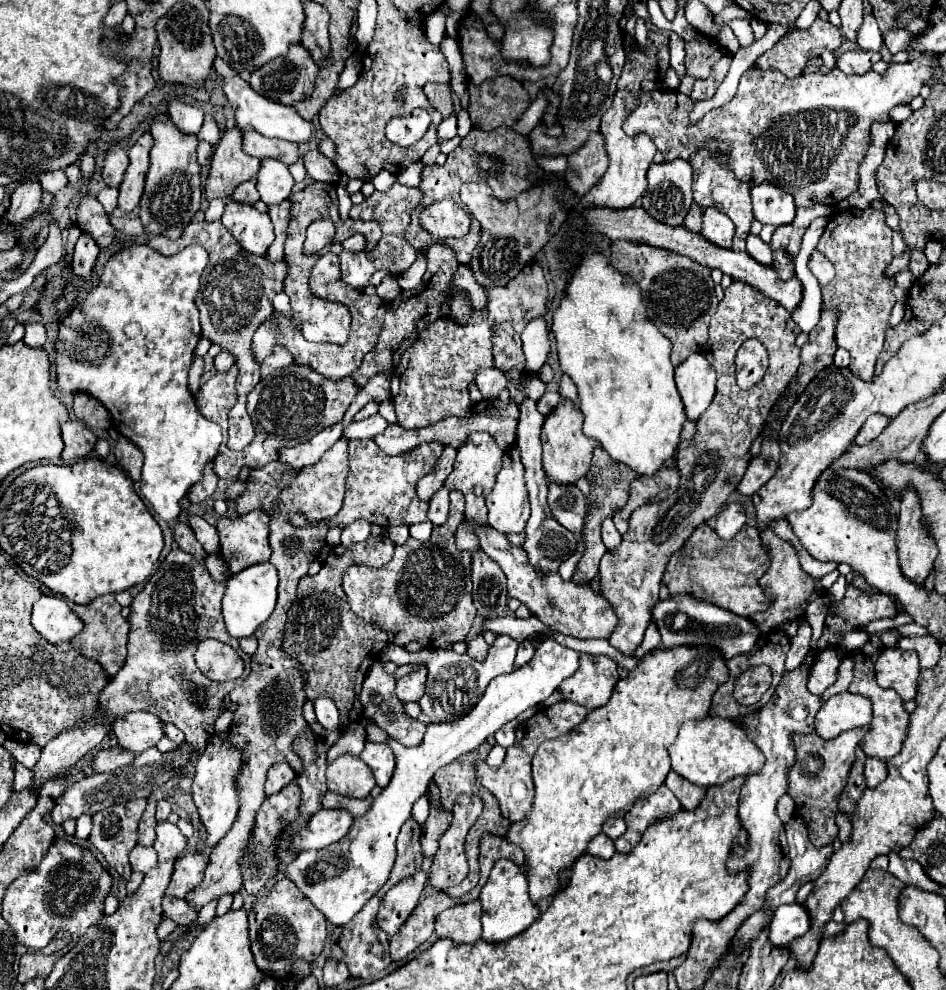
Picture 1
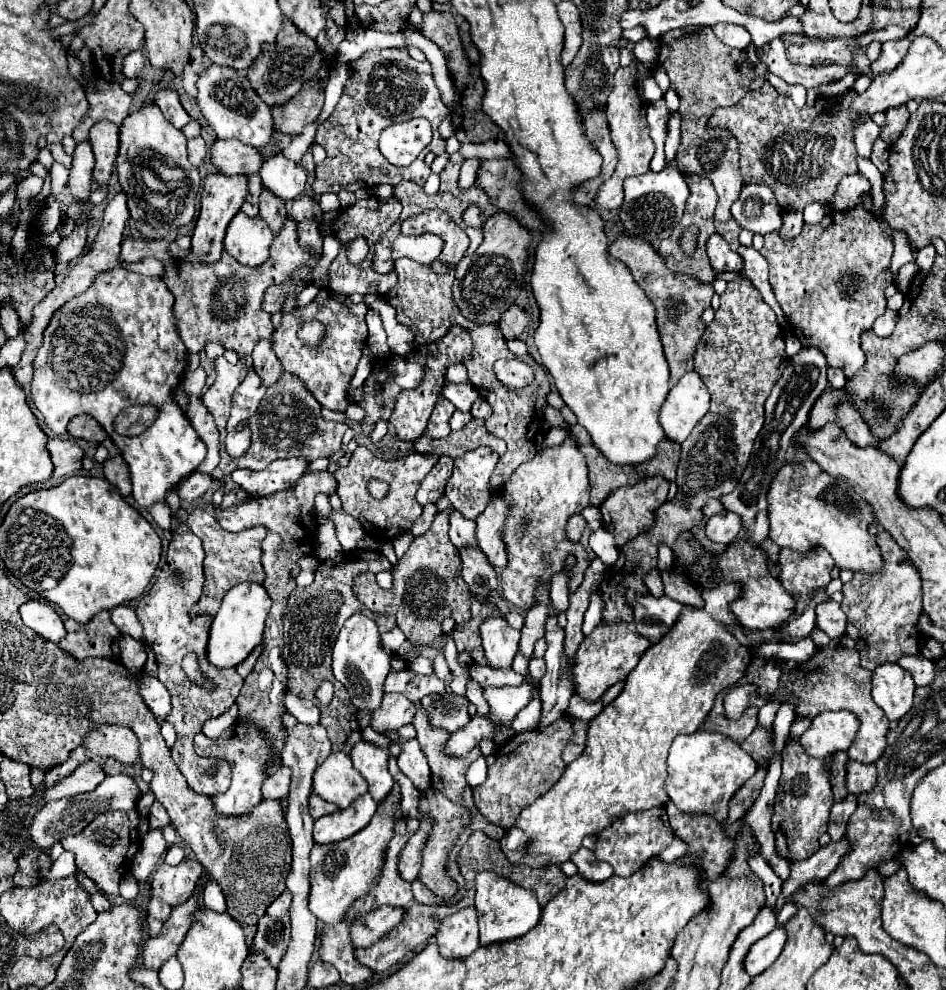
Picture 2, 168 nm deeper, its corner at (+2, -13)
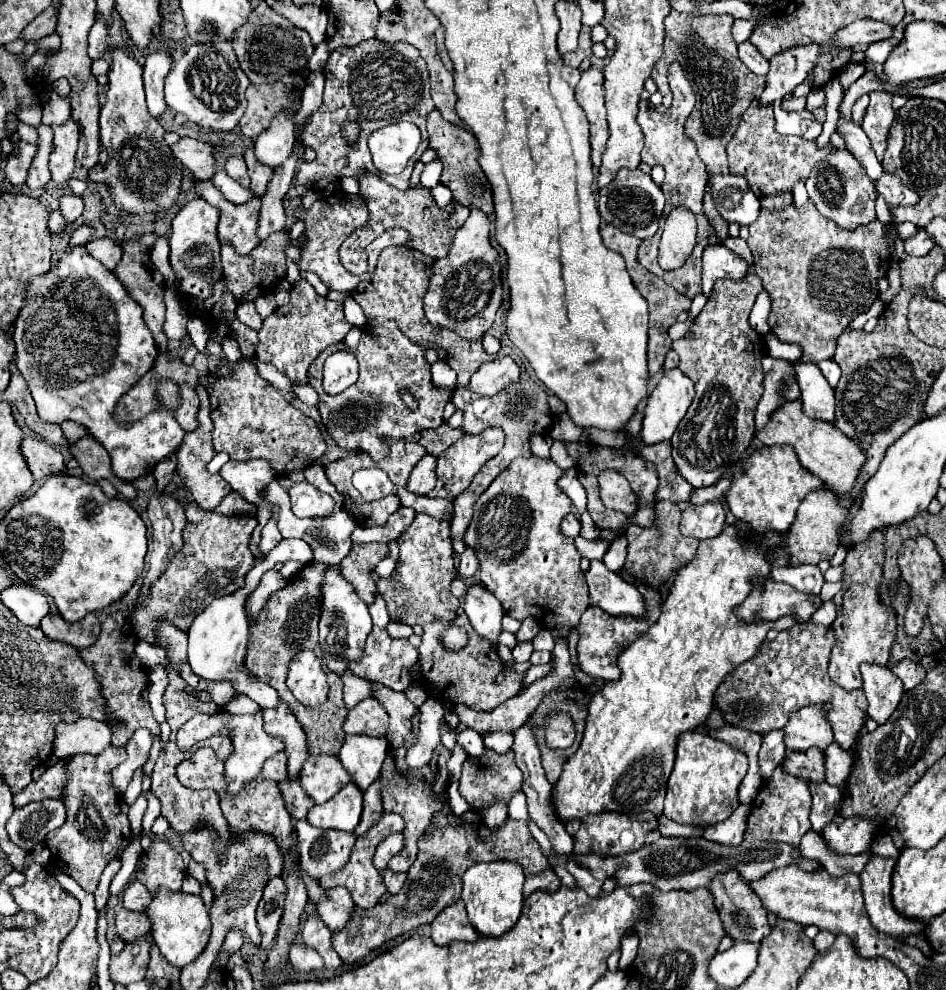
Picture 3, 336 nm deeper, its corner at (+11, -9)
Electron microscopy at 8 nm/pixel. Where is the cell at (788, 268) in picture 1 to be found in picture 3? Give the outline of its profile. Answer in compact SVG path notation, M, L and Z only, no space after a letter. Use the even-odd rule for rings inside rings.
M807 201L803 207L795 207L793 203L781 211L761 209L757 221L749 227L751 235L747 239L753 253L753 271L763 281L763 289L771 297L771 313L769 327L779 337L779 341L799 343L803 347L805 363L819 363L823 359L833 357L833 349L841 331L857 317L865 313L879 295L877 281L885 277L891 265L891 251L885 243L883 225L873 221L865 225L865 229L855 229L853 233L845 233L837 229L831 221L825 221L813 203Z

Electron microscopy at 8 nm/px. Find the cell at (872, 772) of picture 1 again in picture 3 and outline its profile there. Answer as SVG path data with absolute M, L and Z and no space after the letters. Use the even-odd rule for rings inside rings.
M833 741L825 751L825 781L829 785L841 785L847 781L851 767L853 767L853 759L847 751L843 751L837 741Z

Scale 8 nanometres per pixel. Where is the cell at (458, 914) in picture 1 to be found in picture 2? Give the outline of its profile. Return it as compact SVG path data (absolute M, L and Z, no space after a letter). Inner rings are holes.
M466 907L446 917L436 933L440 955L446 959L464 959L474 953L478 943L478 917L474 907Z

